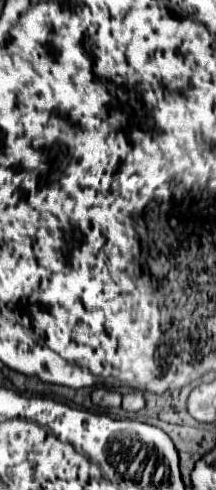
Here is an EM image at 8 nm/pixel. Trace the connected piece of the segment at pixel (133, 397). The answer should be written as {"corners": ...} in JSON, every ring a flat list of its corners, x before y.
{"corners":[[134,391,134,393,128,393,128,395,124,395,124,399,122,399,122,409,126,409,126,411,132,411,132,413,136,413,136,411,140,411,140,409,144,409,144,397,142,397,142,393,140,391]]}

